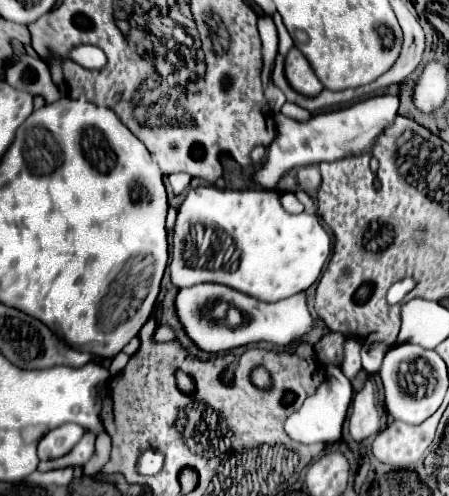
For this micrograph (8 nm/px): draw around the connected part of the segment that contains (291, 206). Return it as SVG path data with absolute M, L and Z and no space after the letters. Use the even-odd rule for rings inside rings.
M293 193L281 195L281 203L283 203L285 211L289 211L289 213L301 213L303 211L303 205L297 201L297 197Z

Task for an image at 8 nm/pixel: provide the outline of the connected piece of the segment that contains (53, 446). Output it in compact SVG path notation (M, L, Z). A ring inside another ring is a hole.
M67 423L67 425L61 425L53 431L49 431L41 441L39 441L39 447L37 447L37 455L41 461L45 459L55 459L55 457L61 457L65 453L69 453L73 449L73 445L85 435L85 429L77 423Z

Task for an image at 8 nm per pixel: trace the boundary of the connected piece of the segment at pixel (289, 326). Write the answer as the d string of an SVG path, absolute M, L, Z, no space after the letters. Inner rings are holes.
M201 283L201 285L187 287L187 289L179 289L179 293L175 297L175 313L179 317L179 323L185 329L187 337L201 351L207 351L207 353L221 353L221 351L229 351L229 349L235 349L241 345L261 343L261 341L285 347L285 345L291 345L293 341L299 343L301 337L313 329L313 315L307 309L305 293L297 293L289 299L281 299L275 303L263 303L263 301L257 301L257 299L243 295L221 283ZM231 303L245 317L243 323L239 323L237 327L227 327L215 315L217 305L229 307Z

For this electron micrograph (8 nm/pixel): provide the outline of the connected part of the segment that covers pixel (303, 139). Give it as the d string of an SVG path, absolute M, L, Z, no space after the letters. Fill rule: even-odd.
M379 95L379 97L359 101L345 109L317 113L305 123L293 121L293 119L277 113L275 115L277 135L275 135L273 143L269 145L269 153L265 157L263 167L251 175L251 181L257 183L259 187L271 191L271 189L275 189L279 179L293 167L321 163L321 161L337 161L337 159L343 159L349 155L367 153L373 147L377 135L381 135L381 131L393 123L393 119L397 117L397 109L399 109L397 95Z

